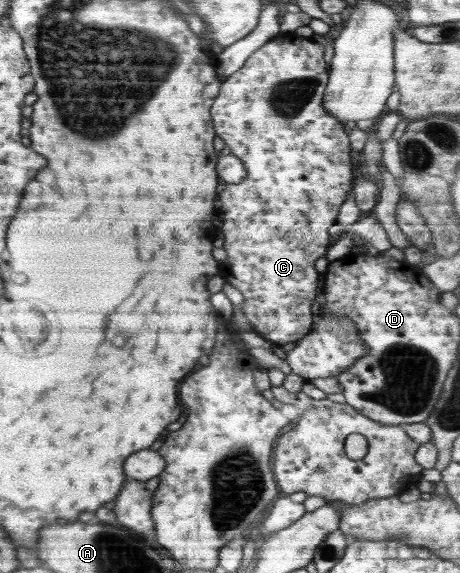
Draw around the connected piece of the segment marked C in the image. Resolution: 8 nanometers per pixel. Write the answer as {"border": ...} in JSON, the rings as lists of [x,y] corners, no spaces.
{"border":[[[295,31],[279,33],[275,38],[258,47],[236,73],[222,82],[216,101],[212,104],[212,111],[210,111],[216,136],[224,141],[226,147],[230,148],[230,154],[239,159],[246,171],[242,183],[226,185],[226,189],[220,193],[220,203],[222,203],[222,211],[224,211],[224,217],[222,217],[224,219],[224,227],[222,227],[224,243],[219,244],[226,250],[227,255],[226,260],[218,264],[217,275],[242,293],[242,297],[244,297],[241,307],[242,313],[252,323],[253,331],[259,333],[272,344],[275,343],[279,346],[297,342],[311,330],[313,322],[310,307],[312,307],[312,302],[317,295],[318,281],[321,278],[321,275],[315,269],[314,262],[320,257],[326,256],[326,252],[330,248],[328,228],[336,223],[340,207],[347,199],[348,192],[352,190],[355,180],[352,174],[354,154],[349,145],[348,129],[345,128],[345,123],[328,114],[322,106],[328,79],[329,67],[324,60],[324,46],[322,44],[312,38],[300,37]]]}

